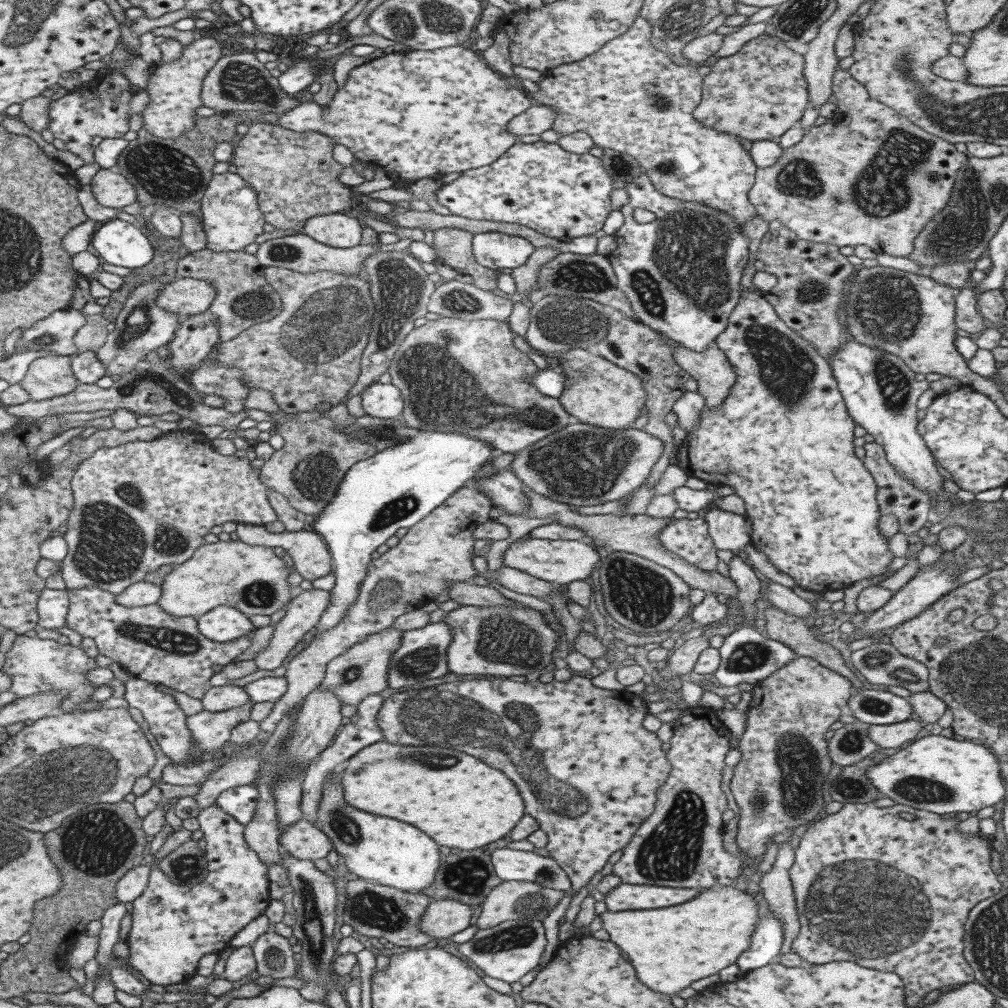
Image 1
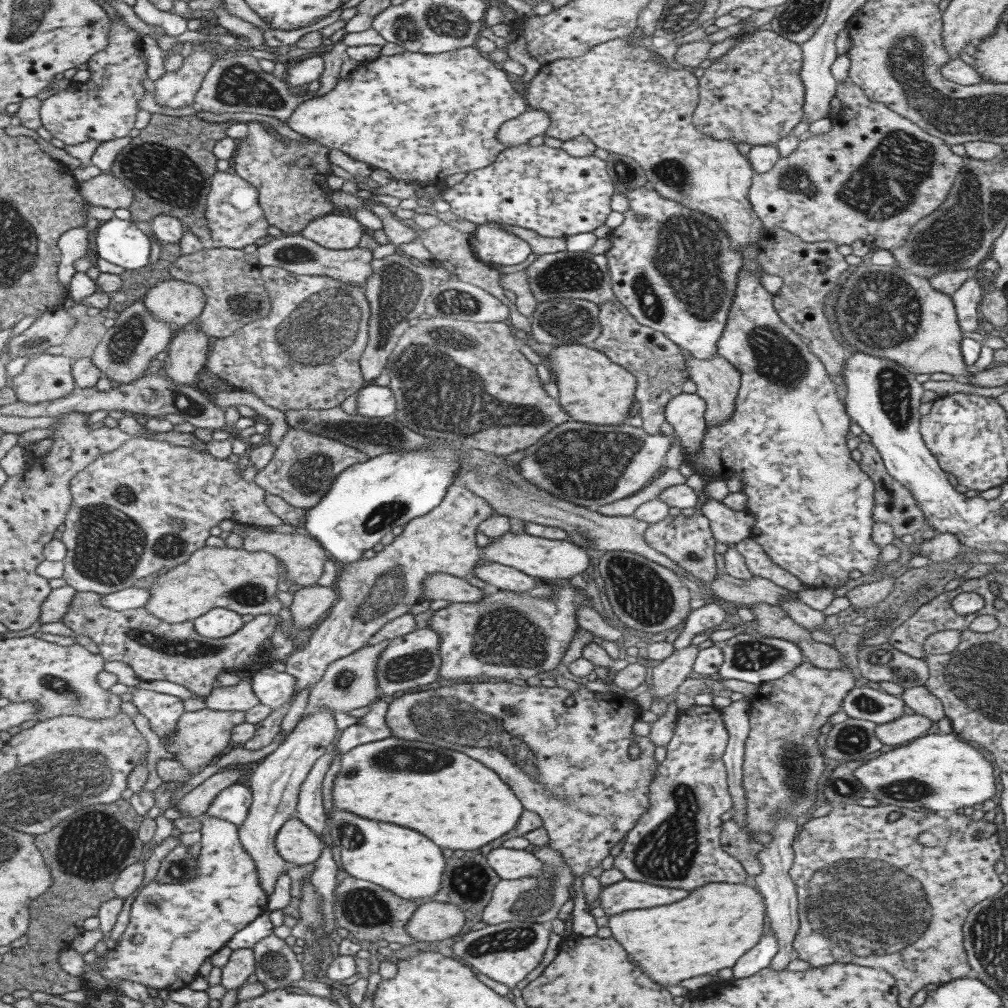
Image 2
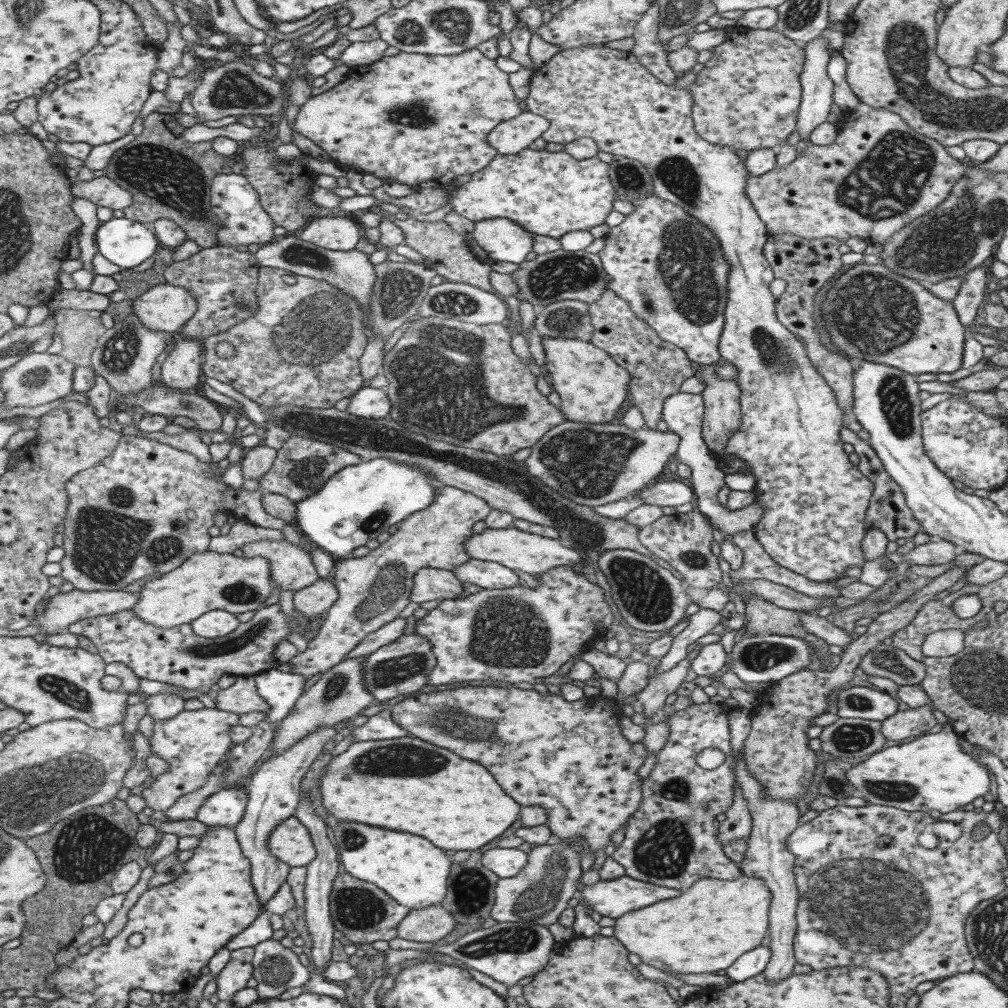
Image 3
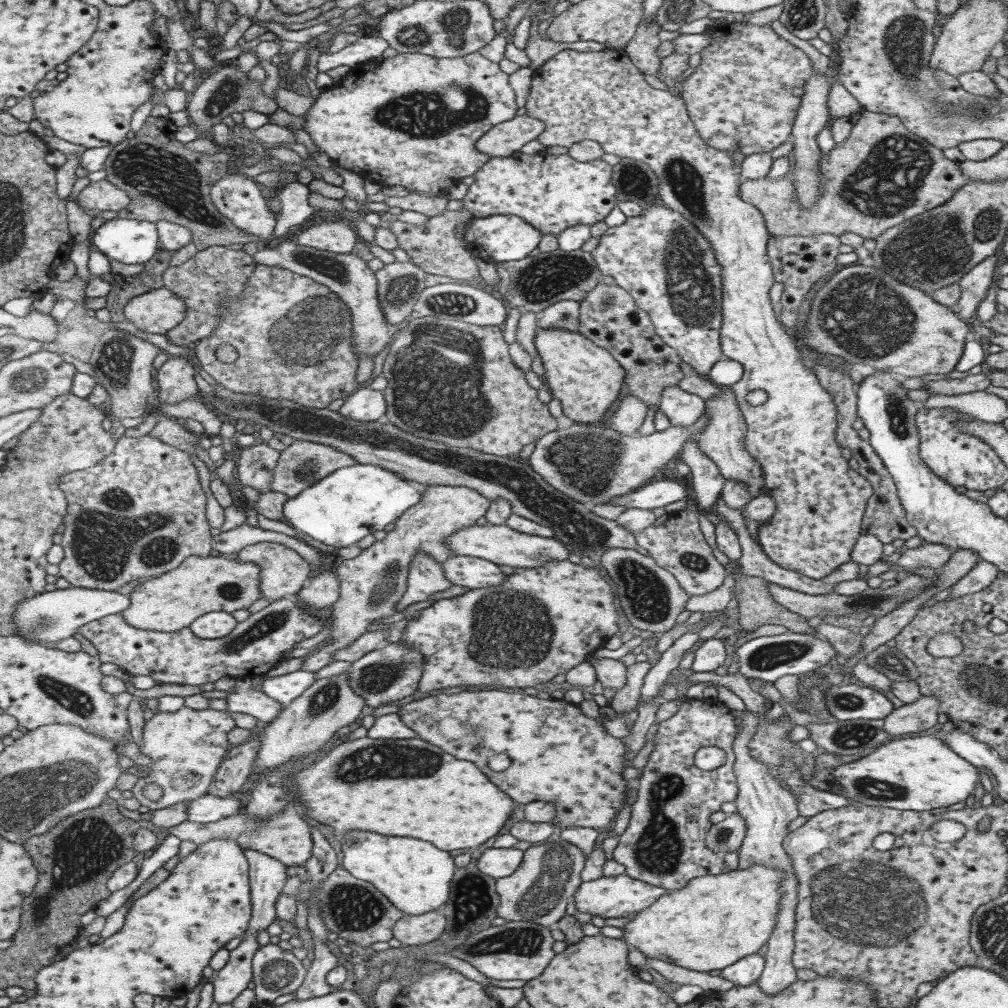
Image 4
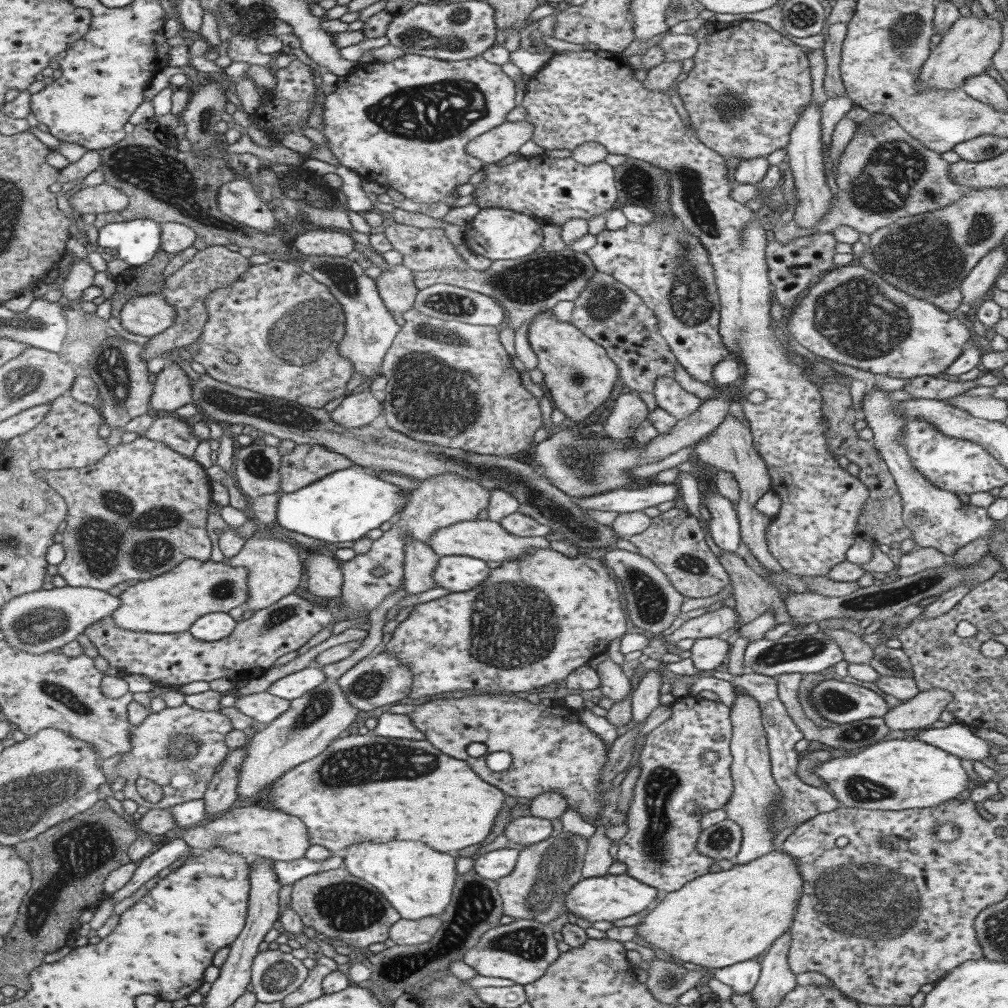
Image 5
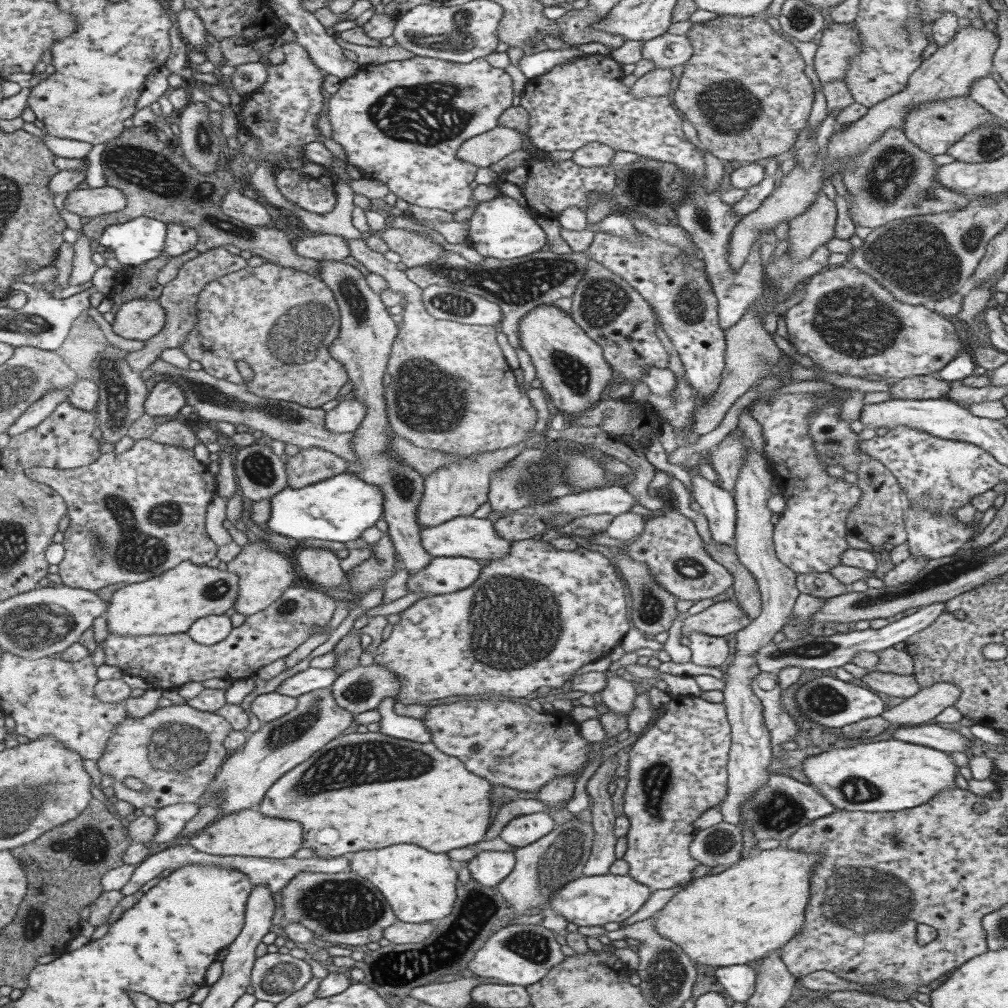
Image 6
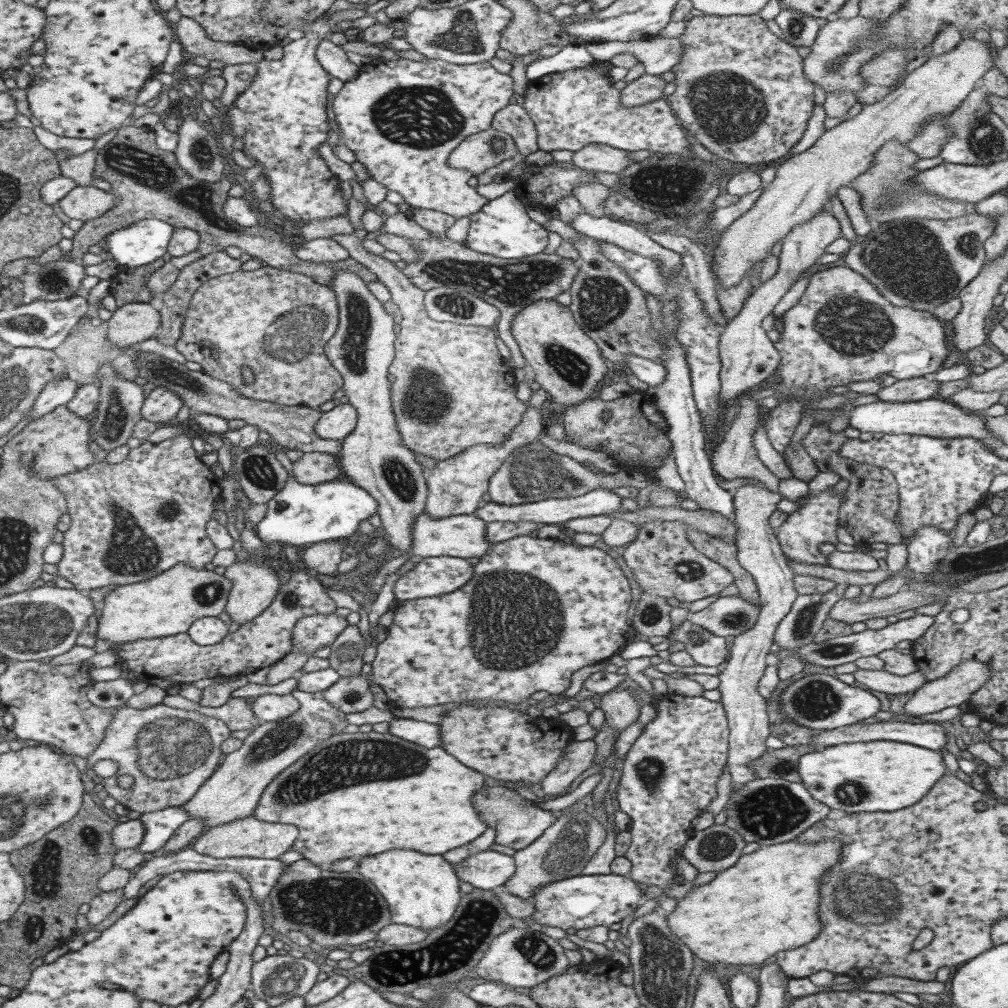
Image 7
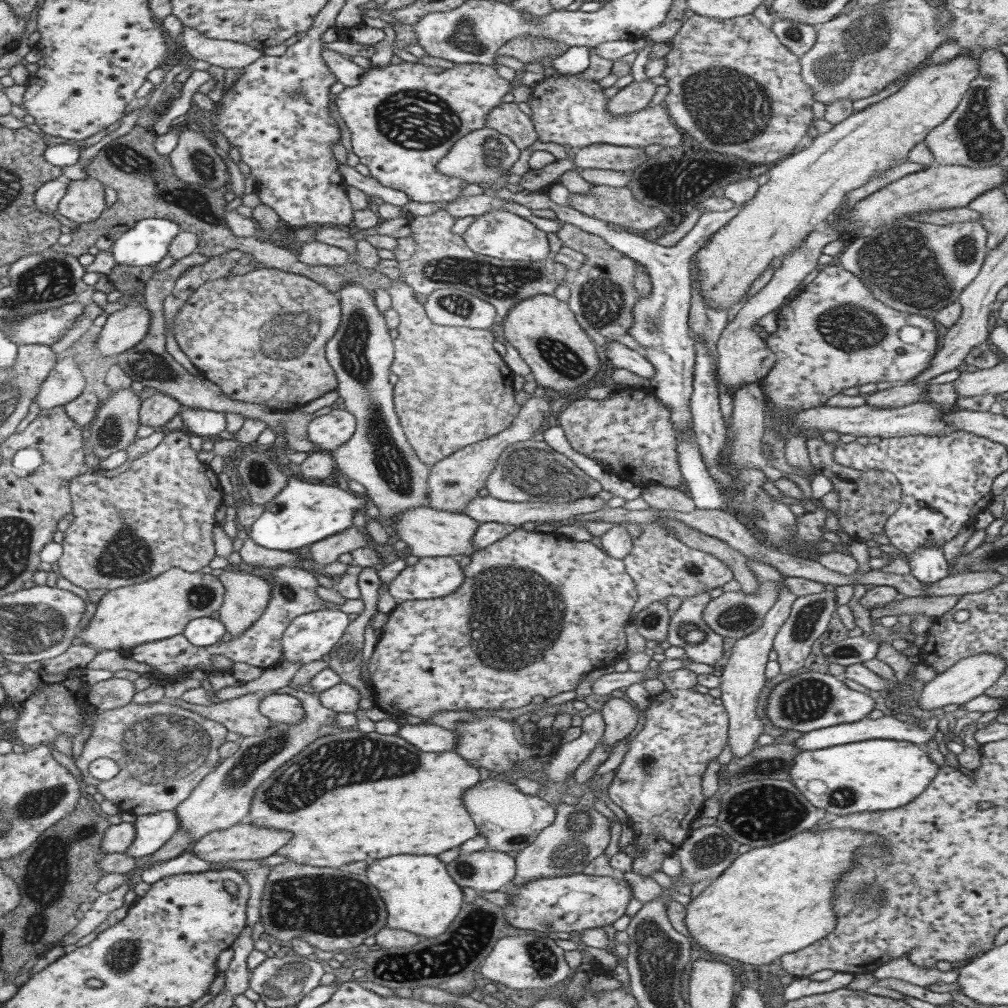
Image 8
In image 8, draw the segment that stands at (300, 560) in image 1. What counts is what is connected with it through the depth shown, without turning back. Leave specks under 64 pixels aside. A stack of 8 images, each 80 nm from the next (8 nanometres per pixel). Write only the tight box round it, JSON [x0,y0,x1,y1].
[217,572,271,638]

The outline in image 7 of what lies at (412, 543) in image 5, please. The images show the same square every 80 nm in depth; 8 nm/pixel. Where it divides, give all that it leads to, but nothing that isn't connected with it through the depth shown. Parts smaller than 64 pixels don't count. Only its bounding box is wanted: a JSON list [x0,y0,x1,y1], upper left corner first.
[324,269,427,554]

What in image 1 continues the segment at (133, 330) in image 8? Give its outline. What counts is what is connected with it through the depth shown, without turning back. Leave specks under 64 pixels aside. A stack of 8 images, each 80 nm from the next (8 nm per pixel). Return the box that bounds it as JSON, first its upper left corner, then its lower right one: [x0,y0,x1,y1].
[154,278,214,323]

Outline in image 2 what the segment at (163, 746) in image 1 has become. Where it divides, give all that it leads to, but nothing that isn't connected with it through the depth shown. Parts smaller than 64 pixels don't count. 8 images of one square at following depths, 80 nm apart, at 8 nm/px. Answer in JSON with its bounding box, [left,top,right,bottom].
[131,689,184,742]

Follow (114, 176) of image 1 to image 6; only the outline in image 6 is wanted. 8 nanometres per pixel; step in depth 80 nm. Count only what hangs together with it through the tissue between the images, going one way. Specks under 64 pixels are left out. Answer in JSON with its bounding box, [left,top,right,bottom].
[63,187,126,219]

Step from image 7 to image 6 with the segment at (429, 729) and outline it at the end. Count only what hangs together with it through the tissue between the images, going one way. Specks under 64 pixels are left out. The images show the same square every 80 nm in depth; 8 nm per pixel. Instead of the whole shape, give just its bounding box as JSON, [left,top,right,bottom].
[375,698,431,742]

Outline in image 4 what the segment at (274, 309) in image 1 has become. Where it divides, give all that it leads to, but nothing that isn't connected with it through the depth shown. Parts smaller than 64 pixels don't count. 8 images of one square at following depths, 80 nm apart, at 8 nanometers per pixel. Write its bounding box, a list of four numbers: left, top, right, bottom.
[162,246,255,346]

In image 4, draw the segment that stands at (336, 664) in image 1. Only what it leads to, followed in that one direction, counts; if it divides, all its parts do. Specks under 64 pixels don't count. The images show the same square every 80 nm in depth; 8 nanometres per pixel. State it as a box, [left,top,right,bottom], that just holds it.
[247,670,364,786]

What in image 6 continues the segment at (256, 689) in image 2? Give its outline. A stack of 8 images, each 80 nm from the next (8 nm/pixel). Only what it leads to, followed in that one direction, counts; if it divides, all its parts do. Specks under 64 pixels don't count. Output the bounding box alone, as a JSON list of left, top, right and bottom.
[273,666,337,698]

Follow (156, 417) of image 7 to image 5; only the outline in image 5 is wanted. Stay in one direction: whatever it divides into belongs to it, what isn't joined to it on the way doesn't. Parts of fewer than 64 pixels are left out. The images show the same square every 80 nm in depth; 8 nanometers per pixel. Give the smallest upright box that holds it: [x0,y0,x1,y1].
[149,364,191,412]

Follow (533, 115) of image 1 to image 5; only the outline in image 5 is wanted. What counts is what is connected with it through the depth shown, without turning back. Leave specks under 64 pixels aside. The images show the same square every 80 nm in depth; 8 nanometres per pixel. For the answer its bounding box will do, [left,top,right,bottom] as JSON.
[464,119,532,166]

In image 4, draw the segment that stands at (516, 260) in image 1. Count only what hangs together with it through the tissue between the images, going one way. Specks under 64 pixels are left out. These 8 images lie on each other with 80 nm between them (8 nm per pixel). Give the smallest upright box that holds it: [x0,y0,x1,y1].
[464,214,541,263]

